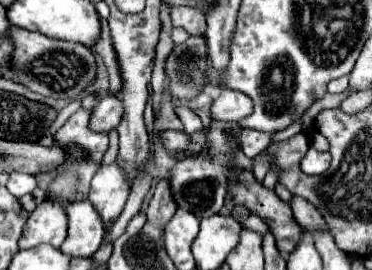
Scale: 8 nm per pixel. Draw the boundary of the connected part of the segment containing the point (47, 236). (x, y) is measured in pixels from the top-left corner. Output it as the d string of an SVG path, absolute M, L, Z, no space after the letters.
M44 200L30 212L28 222L24 226L24 234L20 238L20 248L34 248L38 244L52 244L60 248L68 232L68 218L64 206L54 200Z

